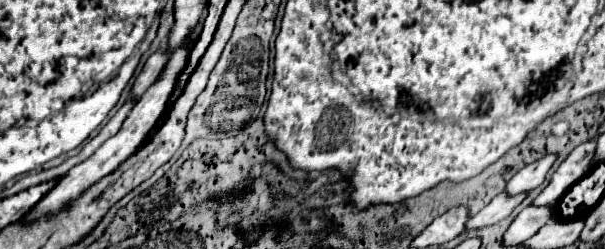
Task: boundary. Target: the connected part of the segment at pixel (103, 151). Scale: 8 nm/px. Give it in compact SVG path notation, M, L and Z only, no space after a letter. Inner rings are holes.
M191 45L177 49L169 63L167 69L159 75L159 79L143 93L143 97L137 101L137 105L133 107L133 111L129 113L129 117L125 119L123 127L119 129L117 135L113 135L111 139L107 139L85 163L75 165L63 179L59 179L59 183L55 185L55 189L51 189L51 193L47 193L47 197L43 197L43 201L39 201L39 205L35 205L35 209L31 209L31 213L27 213L27 217L39 217L39 213L51 213L51 209L59 209L59 205L67 205L67 201L71 201L71 197L77 197L79 193L83 193L83 189L87 189L87 185L93 185L95 181L99 181L101 177L105 177L107 173L111 173L111 169L117 169L147 137L149 129L155 125L155 121L161 117L161 113L165 111L165 103L173 91L173 85L177 81L177 75L185 69L187 65L187 55L189 55Z

